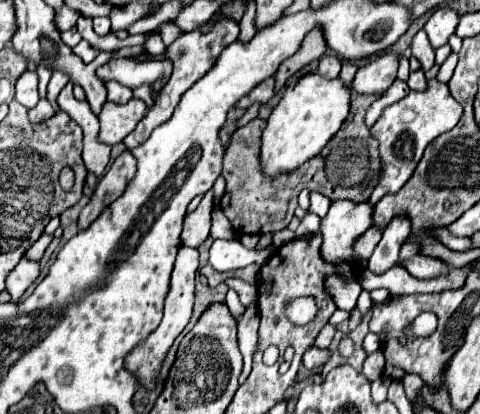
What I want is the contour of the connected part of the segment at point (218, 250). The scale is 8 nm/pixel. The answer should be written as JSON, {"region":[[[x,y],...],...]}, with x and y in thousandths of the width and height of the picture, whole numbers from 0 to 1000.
{"region":[[[448,577],[435,601],[435,635],[452,655],[490,655],[502,645],[515,645],[523,635],[535,635],[546,645],[569,611],[569,592],[563,589],[542,606],[510,601],[498,582],[469,582]]]}

